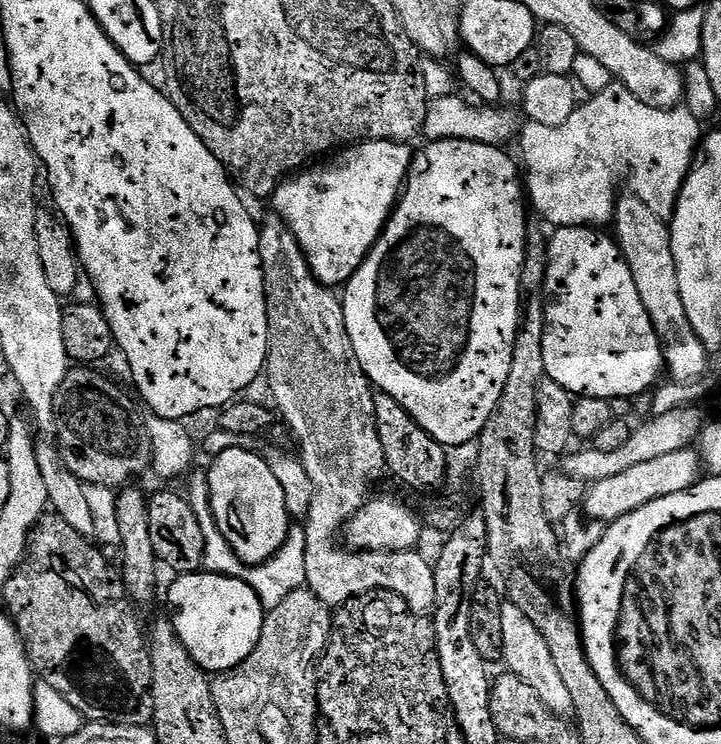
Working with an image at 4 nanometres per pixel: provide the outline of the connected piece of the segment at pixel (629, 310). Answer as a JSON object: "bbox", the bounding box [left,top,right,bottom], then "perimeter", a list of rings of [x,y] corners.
{"bbox":[542,226,666,402],"perimeter":[[[592,226],[587,228],[555,229],[551,233],[548,242],[548,265],[546,266],[543,295],[544,313],[546,314],[546,330],[544,331],[544,341],[542,342],[544,374],[554,382],[558,382],[558,386],[562,386],[576,398],[589,396],[590,398],[602,398],[609,402],[614,398],[626,398],[627,396],[639,398],[643,392],[650,391],[649,393],[651,393],[657,387],[656,379],[659,378],[660,372],[662,376],[666,368],[660,335],[656,333],[654,326],[650,322],[650,316],[646,314],[646,306],[642,306],[642,298],[638,298],[638,286],[634,286],[634,274],[630,274],[630,266],[625,262],[624,255],[620,253],[619,244],[609,233],[607,236],[604,230],[597,230]]]}

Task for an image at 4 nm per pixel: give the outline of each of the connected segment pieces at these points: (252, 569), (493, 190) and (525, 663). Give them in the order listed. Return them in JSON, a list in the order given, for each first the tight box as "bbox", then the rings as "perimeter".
[{"bbox":[186,471,308,610],"perimeter":[[[193,471],[187,477],[189,480],[186,495],[194,514],[198,516],[198,526],[202,528],[202,538],[204,539],[203,571],[213,572],[219,576],[238,578],[242,582],[246,582],[246,586],[250,586],[250,590],[254,590],[254,594],[258,594],[265,610],[280,605],[289,594],[294,594],[294,590],[305,587],[308,532],[305,529],[296,528],[296,526],[289,527],[286,542],[269,560],[261,564],[244,564],[238,558],[238,554],[234,554],[234,550],[230,550],[230,542],[226,542],[226,538],[222,538],[216,525],[216,519],[212,513],[214,506],[208,500],[210,490],[208,489],[207,471],[195,472]]]},{"bbox":[342,140,530,449],"perimeter":[[[433,140],[427,146],[429,148],[421,156],[419,153],[414,160],[417,169],[424,169],[421,172],[413,171],[409,175],[392,215],[388,217],[382,234],[376,239],[376,245],[370,250],[362,266],[358,266],[358,270],[348,279],[347,284],[343,285],[342,303],[346,330],[350,334],[354,354],[358,354],[358,362],[368,375],[368,383],[373,389],[390,394],[390,398],[401,404],[414,418],[414,422],[422,426],[422,430],[430,433],[439,444],[452,449],[459,444],[468,444],[471,440],[473,443],[479,437],[490,414],[494,414],[494,406],[498,406],[498,398],[502,398],[502,386],[506,386],[506,377],[510,374],[510,358],[514,354],[514,334],[518,330],[522,315],[520,279],[530,221],[521,169],[513,157],[512,161],[504,153],[503,147],[469,140]]]},{"bbox":[502,602,573,718],"perimeter":[[[511,602],[502,603],[502,664],[507,671],[513,672],[554,714],[565,718],[573,715],[570,694],[566,690],[566,682],[562,682],[562,677],[558,675],[558,669],[554,666],[554,657],[550,654],[550,646],[546,646],[546,638],[538,634],[538,626],[518,610]]]}]

